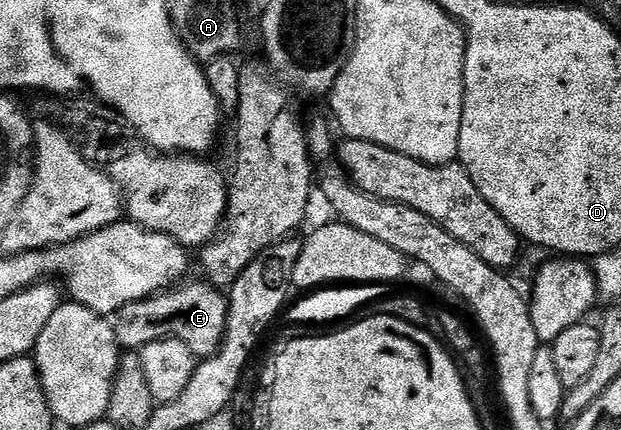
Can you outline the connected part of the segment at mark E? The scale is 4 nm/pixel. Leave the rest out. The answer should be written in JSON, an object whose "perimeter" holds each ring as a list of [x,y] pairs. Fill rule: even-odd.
{"perimeter":[[[199,280],[200,282],[188,282],[185,281],[183,284],[177,284],[167,292],[161,292],[158,294],[151,294],[149,298],[143,298],[137,302],[128,302],[121,308],[114,316],[114,329],[116,331],[116,344],[120,347],[121,351],[124,352],[138,352],[146,344],[151,342],[157,342],[163,338],[177,338],[182,340],[182,344],[186,344],[186,348],[190,348],[190,352],[195,354],[197,359],[203,360],[210,354],[215,354],[220,349],[220,342],[224,339],[224,328],[226,326],[226,320],[228,319],[228,299],[217,287],[209,284],[207,281]]]}

